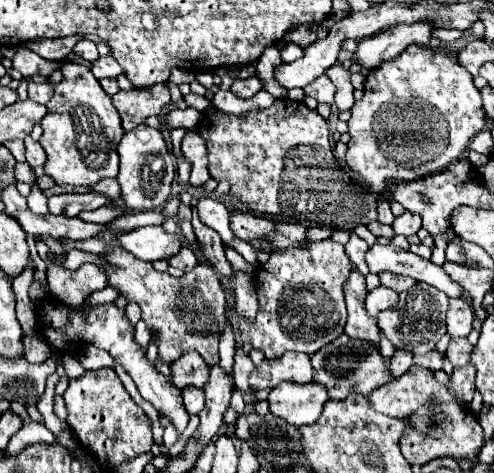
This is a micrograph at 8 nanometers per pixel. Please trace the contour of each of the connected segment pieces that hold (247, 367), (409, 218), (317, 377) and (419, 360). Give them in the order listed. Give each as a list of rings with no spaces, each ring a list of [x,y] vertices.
[[[236,352],[234,354],[234,384],[236,384],[236,388],[240,390],[240,392],[244,392],[244,394],[254,394],[252,392],[252,388],[248,388],[248,376],[250,376],[250,372],[252,372],[252,368],[254,368],[254,364],[252,364],[252,360],[250,360],[250,356],[246,354],[246,352]]]
[[[404,212],[402,216],[398,216],[392,224],[394,232],[396,234],[402,234],[402,236],[412,236],[416,234],[420,228],[422,228],[422,218],[418,214],[412,214],[412,212]]]
[[[340,336],[332,344],[326,344],[320,348],[320,352],[310,356],[312,368],[314,368],[314,384],[322,384],[328,390],[330,400],[344,400],[348,392],[358,392],[358,394],[368,394],[380,384],[386,384],[390,380],[388,364],[380,356],[380,350],[364,340],[352,340],[350,336]]]
[[[428,352],[428,354],[424,354],[424,356],[416,356],[416,358],[414,358],[414,364],[420,366],[420,368],[424,368],[424,370],[436,372],[436,370],[442,368],[442,360],[444,360],[442,354],[438,354],[438,352]]]

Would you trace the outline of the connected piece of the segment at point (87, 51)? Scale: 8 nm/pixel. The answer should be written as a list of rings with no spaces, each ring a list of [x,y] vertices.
[[[80,40],[80,42],[76,42],[74,52],[76,52],[78,56],[82,56],[84,60],[88,60],[88,62],[98,60],[98,50],[96,50],[96,44],[94,44],[94,42],[90,42],[90,40]]]

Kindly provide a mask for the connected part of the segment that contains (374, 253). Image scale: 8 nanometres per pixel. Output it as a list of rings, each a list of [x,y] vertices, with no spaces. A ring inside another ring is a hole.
[[[374,244],[366,252],[366,264],[372,274],[394,272],[400,276],[410,276],[416,282],[426,282],[426,284],[446,292],[448,298],[458,298],[462,292],[462,286],[452,282],[442,266],[436,266],[430,260],[424,260],[394,244],[388,244],[388,246]]]

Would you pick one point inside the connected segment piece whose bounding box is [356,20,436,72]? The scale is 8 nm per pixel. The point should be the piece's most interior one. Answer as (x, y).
(372, 52)

